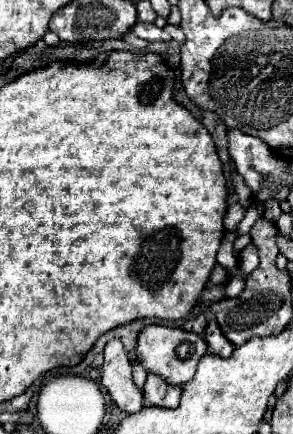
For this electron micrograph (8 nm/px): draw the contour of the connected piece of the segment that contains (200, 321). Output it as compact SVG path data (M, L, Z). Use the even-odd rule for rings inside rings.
M200 314L200 316L196 316L196 318L190 318L190 320L184 322L182 328L184 328L184 330L190 330L190 332L196 332L196 334L202 334L204 328L206 328L206 316Z

